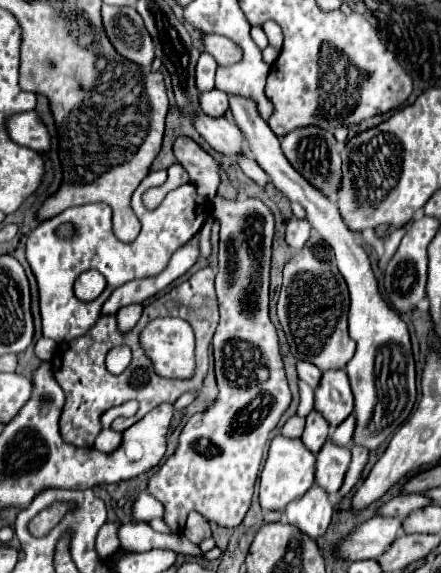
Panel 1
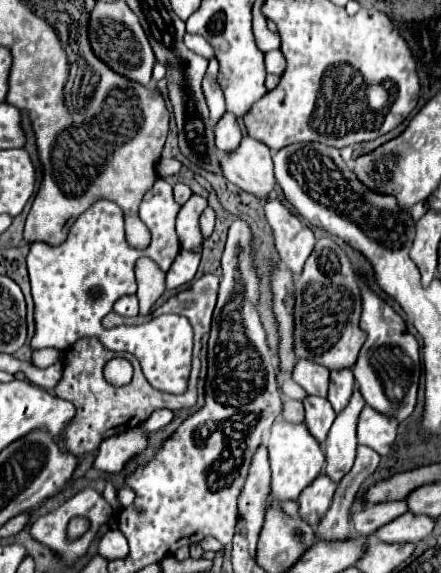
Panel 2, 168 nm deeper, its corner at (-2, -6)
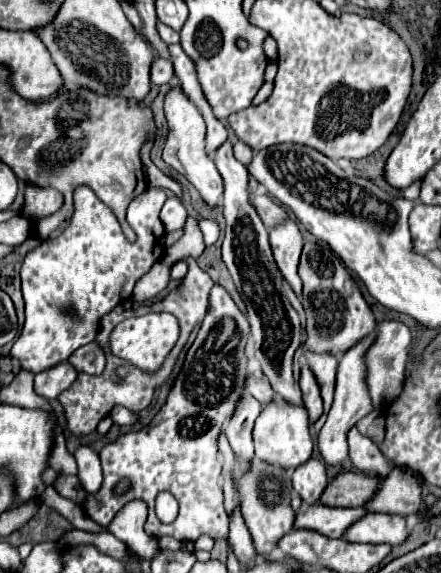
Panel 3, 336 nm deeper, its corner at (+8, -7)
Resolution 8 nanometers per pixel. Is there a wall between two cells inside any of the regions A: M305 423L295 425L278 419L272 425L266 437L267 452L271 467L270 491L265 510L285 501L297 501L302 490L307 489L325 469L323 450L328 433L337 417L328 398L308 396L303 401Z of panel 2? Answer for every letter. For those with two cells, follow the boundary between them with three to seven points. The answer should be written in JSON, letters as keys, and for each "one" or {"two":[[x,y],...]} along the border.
{"A":{"two":[[305,423],[306,429],[322,447]]}}

